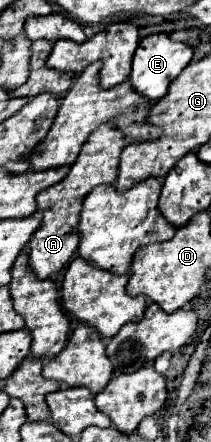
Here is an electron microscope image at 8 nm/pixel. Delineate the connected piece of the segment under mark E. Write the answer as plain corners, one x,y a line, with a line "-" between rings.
150,34
146,36
134,54
132,72
130,72
130,86
148,100
158,100
166,94
170,82
188,66
192,58
192,48
184,42
172,42
166,34

